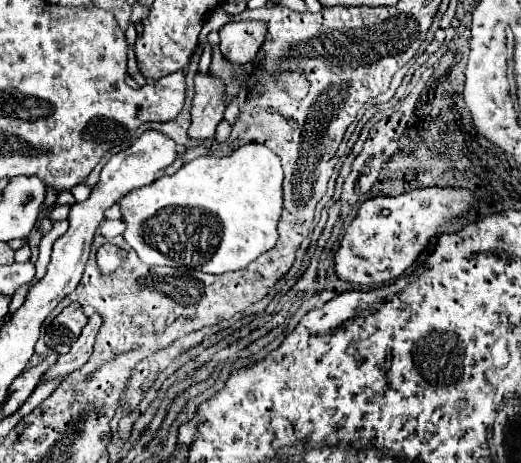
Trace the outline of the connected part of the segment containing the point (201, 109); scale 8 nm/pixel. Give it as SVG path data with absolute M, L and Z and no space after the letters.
M212 75L194 77L194 99L192 99L192 125L188 137L192 139L214 139L218 123L224 119L224 83Z

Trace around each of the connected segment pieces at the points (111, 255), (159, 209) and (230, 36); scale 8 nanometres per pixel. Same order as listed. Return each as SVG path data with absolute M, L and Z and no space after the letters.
M110 243L102 245L98 249L98 255L96 255L96 263L98 263L98 269L100 269L102 275L114 273L122 265L124 259L126 257L122 257L122 249L116 247L116 245L110 245Z
M260 143L238 147L228 157L198 157L176 175L162 175L148 187L140 187L122 197L120 209L126 221L124 239L146 265L168 265L174 269L200 269L202 273L228 273L244 269L248 263L270 251L278 241L278 221L282 215L282 167L280 159Z
M232 21L220 29L220 51L226 61L246 65L254 61L264 37L264 21Z

